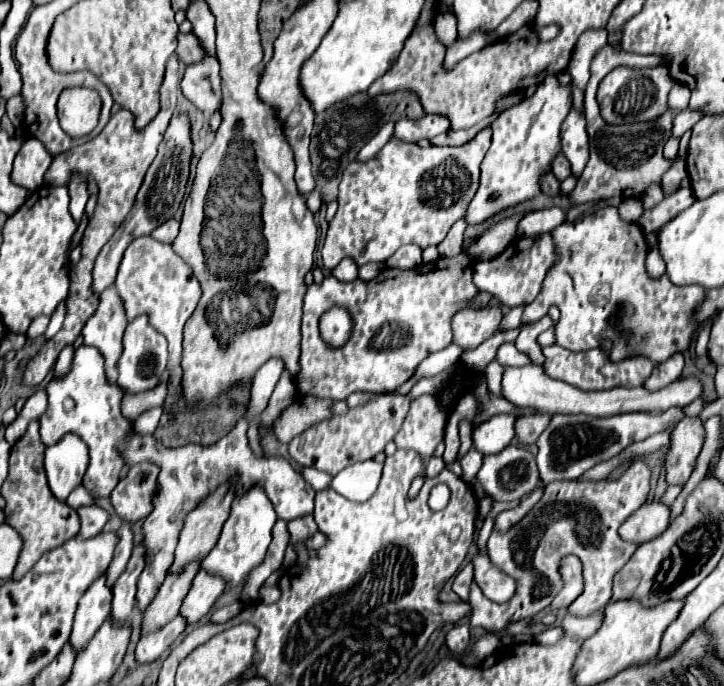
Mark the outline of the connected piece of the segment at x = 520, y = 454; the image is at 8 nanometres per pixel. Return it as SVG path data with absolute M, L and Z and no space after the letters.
M509 445L501 453L483 457L477 481L495 501L519 501L539 485L539 471L525 447Z

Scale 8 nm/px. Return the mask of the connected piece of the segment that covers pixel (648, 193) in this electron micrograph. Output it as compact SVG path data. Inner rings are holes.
M652 184L643 194L642 202L645 210L653 208L664 199L665 195L660 184Z

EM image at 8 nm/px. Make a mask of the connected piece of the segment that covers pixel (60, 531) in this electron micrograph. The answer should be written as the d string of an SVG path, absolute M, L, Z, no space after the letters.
M31 421L25 435L11 449L9 477L1 487L1 495L7 501L5 521L11 527L15 527L15 531L25 541L13 579L21 579L33 567L33 563L41 559L45 551L51 551L53 547L61 547L61 543L67 543L73 535L79 535L77 511L73 511L67 503L55 499L47 487L47 477L43 469L43 453L45 453L45 445L39 439L39 421Z

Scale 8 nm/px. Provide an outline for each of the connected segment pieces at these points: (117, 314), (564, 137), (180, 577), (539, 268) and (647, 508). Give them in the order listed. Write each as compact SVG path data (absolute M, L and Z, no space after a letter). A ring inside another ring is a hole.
M111 285L101 293L97 311L83 327L85 345L99 349L99 353L105 357L105 375L109 375L109 383L117 383L117 359L121 357L121 339L125 327L127 321L123 303L117 297L115 285Z
M569 111L561 125L561 153L571 163L571 175L581 177L589 159L589 135L585 129L585 117L579 111Z
M201 561L187 563L179 573L169 573L165 583L161 585L155 601L147 607L143 615L143 633L155 631L169 623L173 617L177 617L179 607L189 593L189 587L195 579L195 575L201 569Z
M537 233L531 237L517 237L511 245L513 249L505 249L501 255L497 255L491 261L477 261L473 267L473 283L485 291L491 293L493 299L497 299L503 307L519 307L529 305L541 291L541 283L557 261L557 249L553 243L551 233Z
M661 501L645 503L641 509L637 509L619 529L621 539L631 543L645 543L653 537L661 535L669 527L669 515L671 507Z

